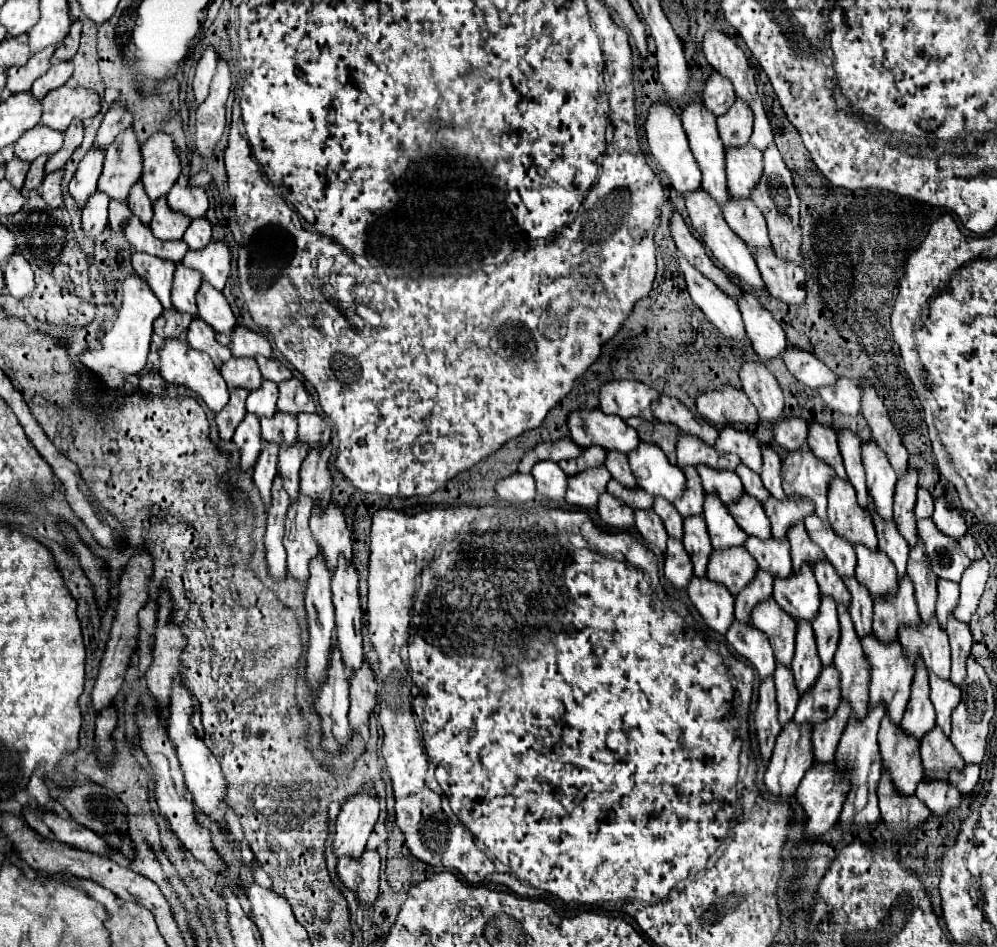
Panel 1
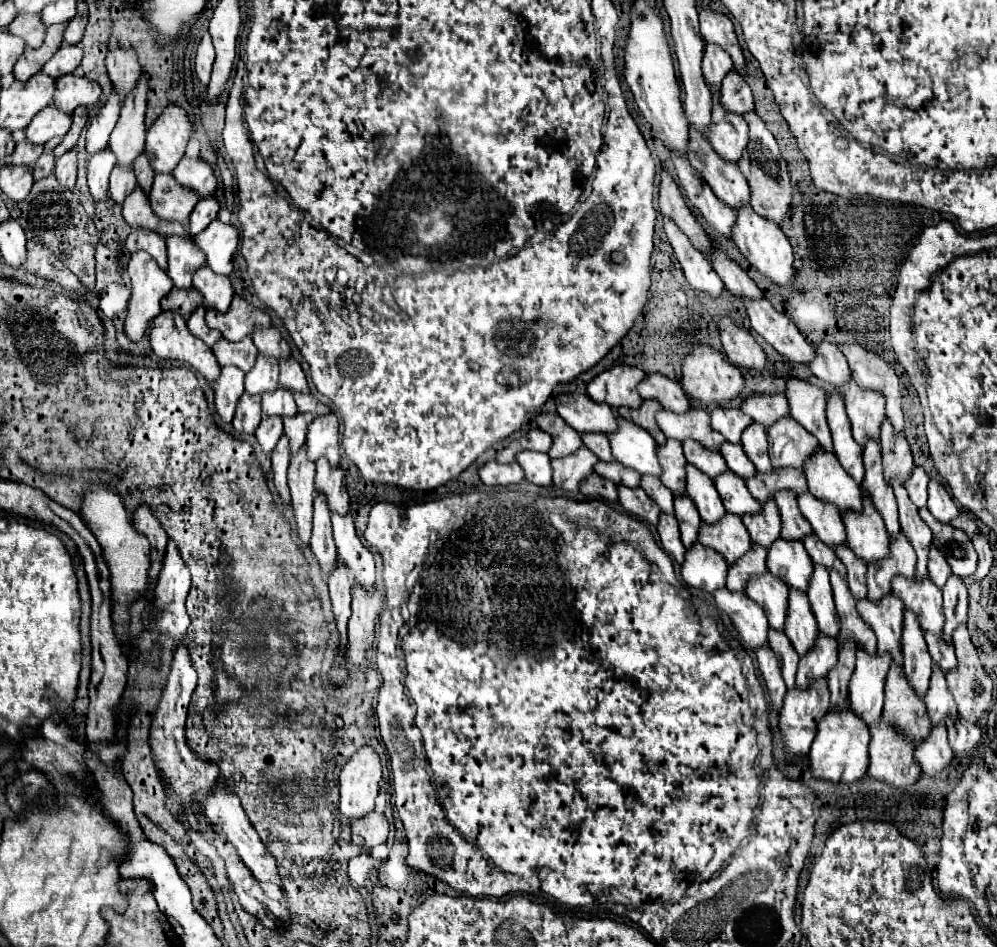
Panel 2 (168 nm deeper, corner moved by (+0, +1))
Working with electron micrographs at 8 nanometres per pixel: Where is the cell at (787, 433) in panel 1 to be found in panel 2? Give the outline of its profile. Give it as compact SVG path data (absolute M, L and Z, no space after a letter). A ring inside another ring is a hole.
M784 394L776 396L752 396L742 404L742 412L746 412L754 422L770 428L780 418L790 416L790 406Z

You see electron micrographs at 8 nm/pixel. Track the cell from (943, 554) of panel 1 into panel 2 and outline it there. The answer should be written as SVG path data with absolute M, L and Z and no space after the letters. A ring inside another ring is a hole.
M928 508L920 510L922 520L930 526L934 540L932 544L946 556L946 562L950 564L952 572L956 576L970 576L976 572L976 564L978 564L978 556L972 548L970 538L960 532L958 528L950 526L950 524L940 524Z

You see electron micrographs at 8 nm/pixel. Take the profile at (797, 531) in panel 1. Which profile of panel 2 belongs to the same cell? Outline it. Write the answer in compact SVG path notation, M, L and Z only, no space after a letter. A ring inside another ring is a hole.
M778 492L774 498L780 514L782 514L782 538L786 540L804 540L814 530L810 528L810 522L802 516L796 504L796 496L792 492Z

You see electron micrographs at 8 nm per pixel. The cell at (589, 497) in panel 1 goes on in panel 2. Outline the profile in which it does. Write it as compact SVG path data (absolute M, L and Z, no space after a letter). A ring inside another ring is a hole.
M580 448L578 452L574 452L566 458L552 460L554 486L558 486L570 494L580 494L580 484L582 484L582 480L586 480L586 476L594 474L596 462L598 462L598 458L588 448Z

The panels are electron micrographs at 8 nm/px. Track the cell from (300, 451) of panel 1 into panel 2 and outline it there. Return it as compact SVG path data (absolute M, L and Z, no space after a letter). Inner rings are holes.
M296 414L294 418L284 418L284 434L290 440L290 454L298 452L298 448L304 446L310 420L314 420L310 414Z

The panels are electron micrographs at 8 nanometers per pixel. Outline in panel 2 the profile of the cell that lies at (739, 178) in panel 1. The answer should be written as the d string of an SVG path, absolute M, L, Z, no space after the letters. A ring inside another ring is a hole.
M714 94L708 140L718 156L722 156L726 162L736 164L742 160L742 152L746 152L746 144L750 140L746 120L742 116L726 112L718 100L718 94Z

